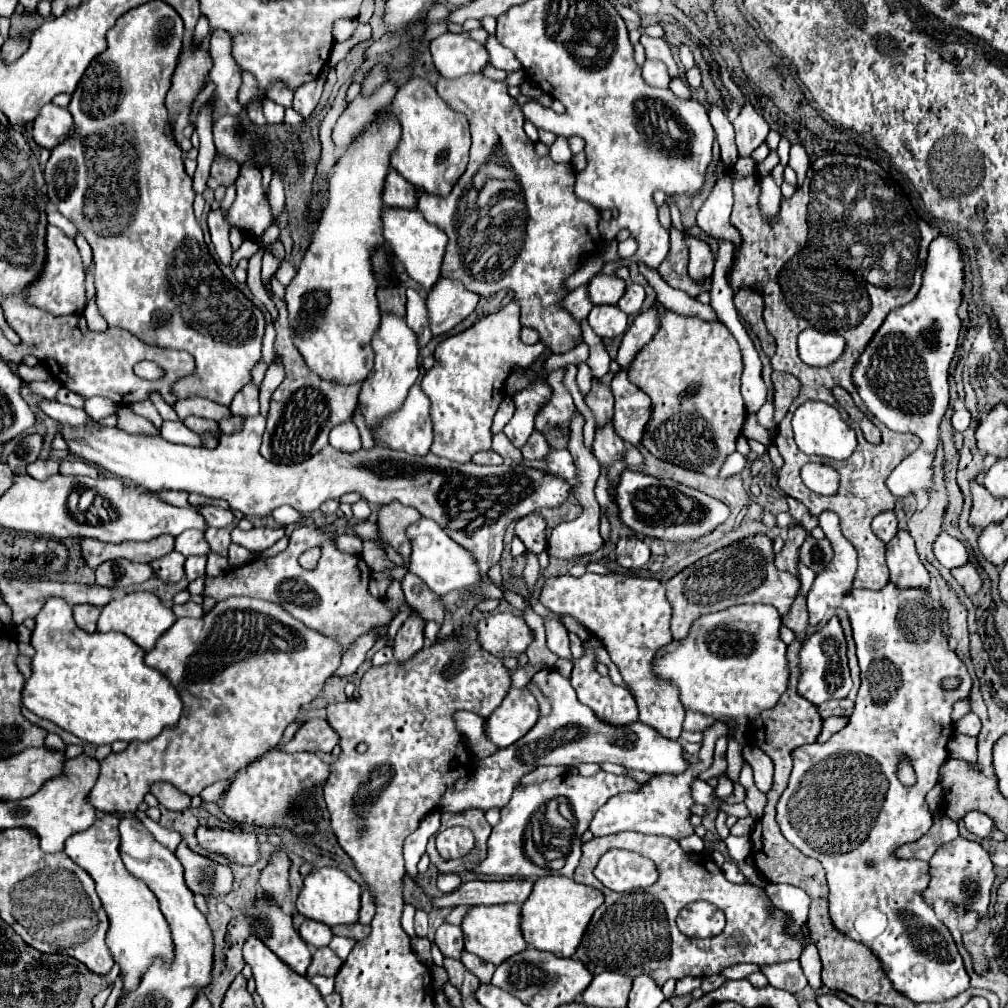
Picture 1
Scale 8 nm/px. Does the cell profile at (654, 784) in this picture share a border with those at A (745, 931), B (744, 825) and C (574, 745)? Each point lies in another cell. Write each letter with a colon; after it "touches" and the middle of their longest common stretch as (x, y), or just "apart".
A: touches (640, 833)
B: apart
C: touches (673, 774)

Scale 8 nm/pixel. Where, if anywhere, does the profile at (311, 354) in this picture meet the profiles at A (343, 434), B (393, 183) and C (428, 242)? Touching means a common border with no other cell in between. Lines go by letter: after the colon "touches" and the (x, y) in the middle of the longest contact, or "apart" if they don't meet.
A: apart
B: touches (382, 187)
C: touches (381, 225)

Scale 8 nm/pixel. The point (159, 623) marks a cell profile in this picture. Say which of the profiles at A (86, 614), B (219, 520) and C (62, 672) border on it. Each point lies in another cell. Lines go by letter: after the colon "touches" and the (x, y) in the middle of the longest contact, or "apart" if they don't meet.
A: touches (97, 619)
B: apart
C: touches (124, 635)

